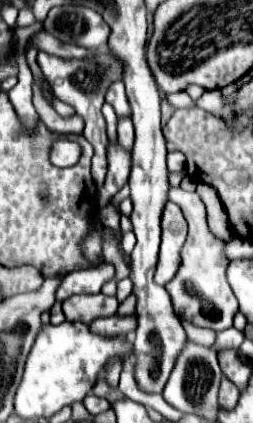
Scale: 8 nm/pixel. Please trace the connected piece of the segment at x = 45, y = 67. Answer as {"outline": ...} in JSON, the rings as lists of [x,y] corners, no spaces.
{"outline":[[[39,51],[39,55],[37,55],[37,63],[43,71],[43,77],[49,81],[53,93],[61,101],[69,103],[75,109],[75,113],[83,117],[83,121],[85,121],[83,135],[95,147],[91,175],[93,175],[93,181],[101,187],[105,181],[105,173],[107,173],[107,157],[105,157],[107,127],[105,127],[105,117],[101,115],[101,105],[105,103],[107,85],[113,83],[115,79],[121,79],[121,63],[115,57],[109,57],[109,53],[101,53],[99,57],[89,57],[83,61],[65,61],[59,57],[51,57],[49,53],[43,53],[43,51]]]}

